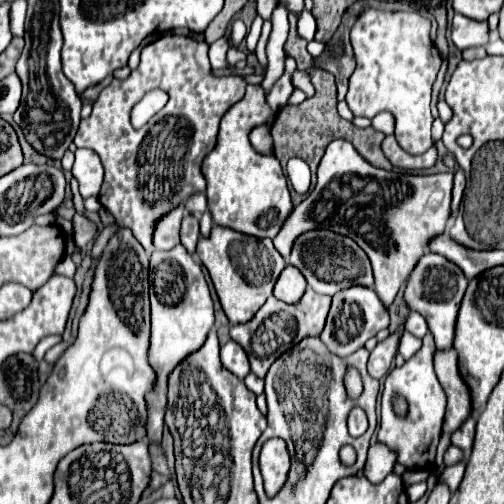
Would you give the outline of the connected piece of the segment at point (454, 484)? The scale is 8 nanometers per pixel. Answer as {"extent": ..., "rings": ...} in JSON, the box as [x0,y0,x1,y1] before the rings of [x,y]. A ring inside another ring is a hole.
{"extent":[438,462,464,492],"rings":[[[464,462],[444,468],[442,474],[438,476],[438,480],[440,480],[442,484],[446,484],[446,486],[450,488],[450,492],[456,492],[456,490],[458,490],[462,478],[464,478]]]}

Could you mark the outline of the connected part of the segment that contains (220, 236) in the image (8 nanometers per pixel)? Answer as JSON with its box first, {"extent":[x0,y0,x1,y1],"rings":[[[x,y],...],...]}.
{"extent":[196,226,286,324],"rings":[[[212,226],[212,232],[208,238],[200,236],[198,240],[198,248],[196,248],[196,256],[198,260],[206,266],[210,278],[212,278],[212,284],[216,288],[216,294],[220,298],[220,304],[228,316],[228,320],[232,324],[240,324],[240,322],[248,322],[256,312],[258,308],[264,304],[264,300],[272,294],[272,288],[274,288],[274,282],[276,278],[280,276],[280,272],[284,270],[286,262],[284,258],[276,252],[276,248],[272,246],[272,240],[256,240],[252,236],[246,236],[246,252],[244,252],[244,264],[250,268],[248,272],[252,274],[252,282],[248,282],[244,278],[242,272],[238,272],[238,268],[232,264],[232,258],[230,258],[230,250],[242,250],[242,244],[244,244],[244,234],[232,230],[232,228],[222,228],[222,226]]]}

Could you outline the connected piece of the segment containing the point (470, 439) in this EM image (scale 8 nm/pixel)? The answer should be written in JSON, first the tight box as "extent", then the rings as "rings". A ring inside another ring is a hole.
{"extent":[452,418,476,456],"rings":[[[468,418],[464,422],[464,426],[460,426],[454,434],[452,434],[452,444],[462,448],[462,452],[466,456],[470,456],[472,452],[472,444],[474,444],[474,434],[476,434],[476,420],[474,418]]]}

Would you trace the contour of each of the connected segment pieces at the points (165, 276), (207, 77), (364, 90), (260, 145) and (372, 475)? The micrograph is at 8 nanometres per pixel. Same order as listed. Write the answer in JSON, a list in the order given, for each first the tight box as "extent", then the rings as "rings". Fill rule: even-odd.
[{"extent":[148,244,214,442],"rings":[[[178,244],[168,252],[152,252],[150,256],[150,302],[152,302],[152,344],[150,344],[150,364],[156,368],[156,388],[148,394],[148,438],[154,442],[162,440],[164,408],[166,408],[166,382],[168,372],[204,344],[210,328],[214,326],[214,308],[208,284],[204,280],[200,264],[188,254],[188,250]]]},{"extent":[74,34,246,254],"rings":[[[164,34],[142,50],[140,66],[132,70],[132,74],[126,80],[112,80],[112,84],[100,92],[98,100],[94,102],[94,110],[90,118],[80,122],[80,128],[74,136],[76,148],[94,150],[100,156],[104,172],[106,172],[102,190],[98,196],[100,204],[116,218],[116,224],[120,228],[132,230],[132,234],[144,246],[148,254],[154,250],[152,248],[152,224],[156,216],[164,216],[168,208],[174,208],[174,204],[180,204],[180,200],[186,200],[190,194],[206,190],[202,162],[214,150],[220,118],[226,114],[226,110],[232,104],[236,104],[244,96],[244,88],[246,88],[246,82],[242,78],[236,78],[236,76],[218,78],[210,74],[206,42],[196,42],[188,36]],[[154,88],[160,88],[170,94],[168,106],[164,106],[146,126],[136,130],[130,124],[130,112],[134,108],[134,90],[136,94],[146,94]]]},{"extent":[346,10,442,154],"rings":[[[364,10],[350,32],[356,70],[350,76],[346,102],[356,116],[374,118],[388,110],[396,118],[396,140],[410,154],[424,154],[434,142],[430,138],[432,84],[442,58],[430,40],[430,20],[416,12]]]},{"extent":[250,124,272,154],"rings":[[[266,124],[262,126],[256,126],[252,132],[250,132],[250,142],[252,146],[262,152],[262,154],[272,154],[272,140],[270,140],[270,130]]]},{"extent":[364,444,396,484],"rings":[[[374,444],[368,450],[368,460],[364,466],[364,476],[372,482],[378,484],[382,482],[394,468],[396,456],[392,456],[390,448],[384,448],[384,444]]]}]

